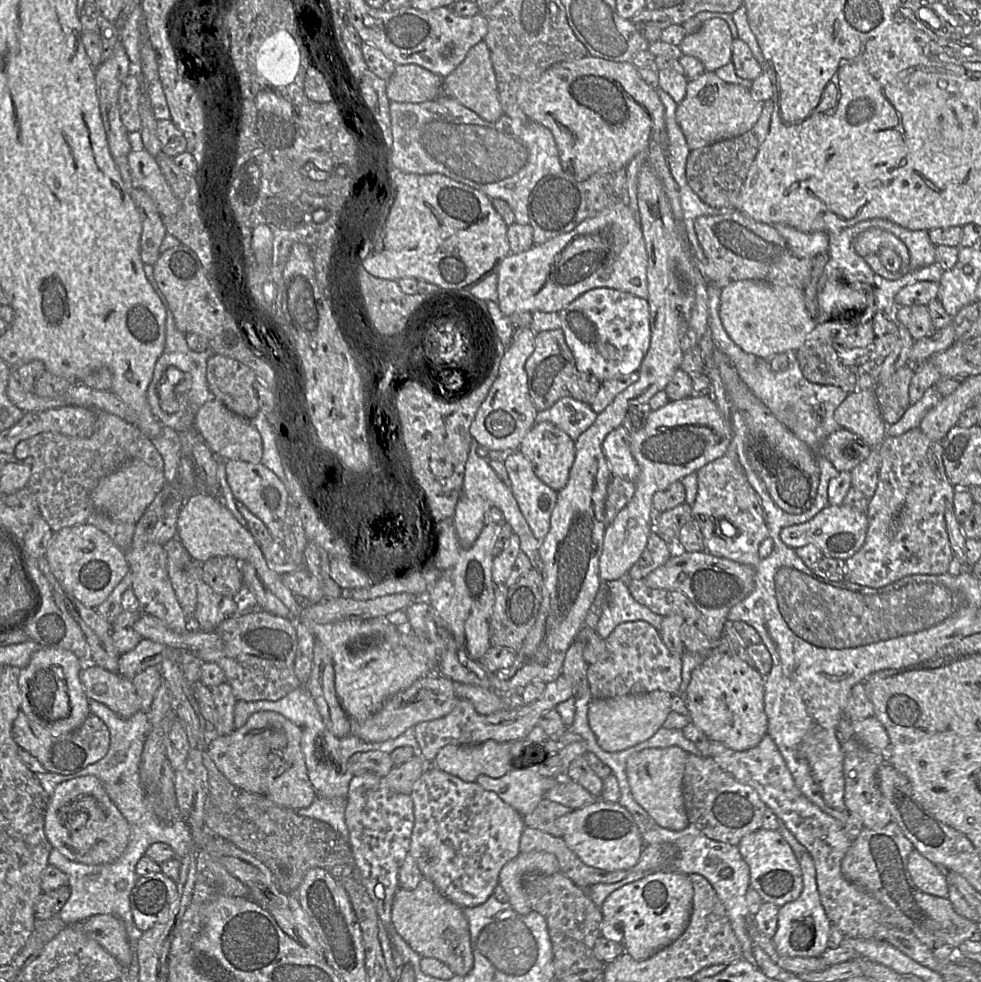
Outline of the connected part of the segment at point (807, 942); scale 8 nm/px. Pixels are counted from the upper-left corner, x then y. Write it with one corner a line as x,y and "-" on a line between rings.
781,823
779,832
792,847
801,867
803,889
799,898
779,908
777,930
771,941
775,950
781,956
817,958
829,948
829,937
832,930
821,904
816,884
816,871
813,860
807,849
801,845
795,836

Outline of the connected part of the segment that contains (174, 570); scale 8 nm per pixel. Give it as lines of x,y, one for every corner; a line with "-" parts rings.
175,536
167,544
163,546
164,550
167,552
167,569
168,575
173,585
173,588
176,593
177,600
182,607
184,614
191,619
191,626
202,630
202,631
213,631
217,626
227,617
237,614
238,612
245,612
250,606
254,604
253,601
250,601
249,592
246,591
244,585
244,592
240,596
224,596
213,592
206,584
200,582
197,579
197,566
196,564
200,562
199,560
193,560
180,540

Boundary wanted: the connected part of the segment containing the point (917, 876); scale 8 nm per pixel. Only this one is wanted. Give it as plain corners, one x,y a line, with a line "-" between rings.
913,849
908,856
908,871
916,886
923,892
947,898
948,884
945,871

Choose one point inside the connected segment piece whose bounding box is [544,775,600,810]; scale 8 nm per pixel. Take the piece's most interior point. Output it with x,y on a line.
568,793

